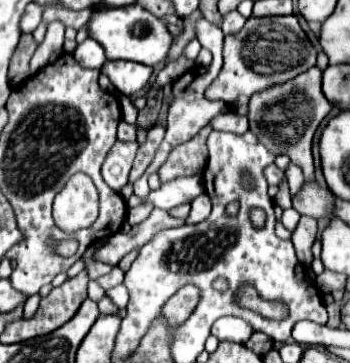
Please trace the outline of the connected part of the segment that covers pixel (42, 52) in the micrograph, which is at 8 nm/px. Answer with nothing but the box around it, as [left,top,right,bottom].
[29,23,65,75]

